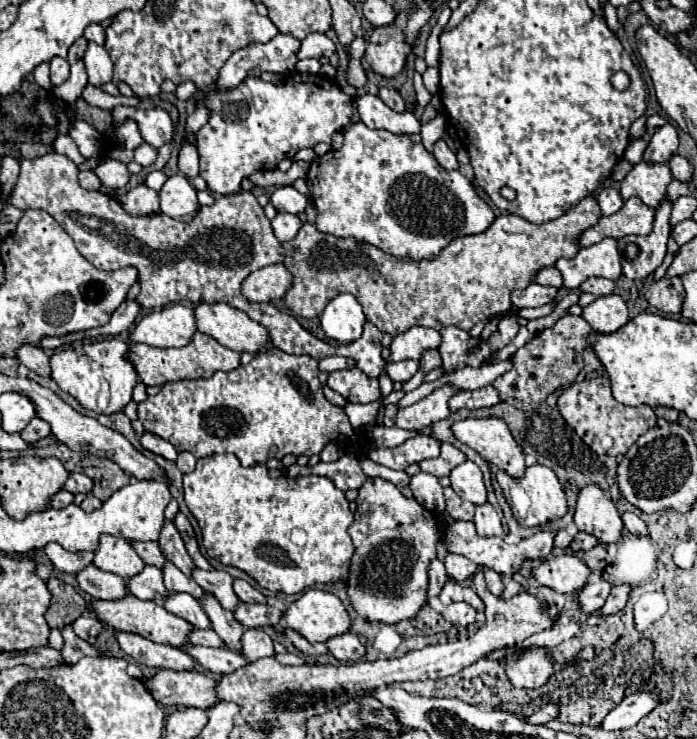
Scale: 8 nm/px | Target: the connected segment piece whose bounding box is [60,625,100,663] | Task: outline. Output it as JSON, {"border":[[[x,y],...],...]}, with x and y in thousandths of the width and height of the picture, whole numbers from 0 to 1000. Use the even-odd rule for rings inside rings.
{"border":[[[92,846],[86,851],[86,857],[92,862],[89,889],[95,897],[109,897],[109,894],[115,894],[115,889],[123,889],[123,886],[143,886],[138,876],[132,876],[126,867],[115,867],[115,862],[109,862],[109,857],[103,857],[103,846]]]}

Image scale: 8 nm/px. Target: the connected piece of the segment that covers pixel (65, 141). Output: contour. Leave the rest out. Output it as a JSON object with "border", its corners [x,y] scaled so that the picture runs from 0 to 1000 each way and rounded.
{"border":[[[83,183],[83,188],[77,191],[77,204],[86,210],[95,210],[100,218],[106,218],[109,223],[118,223],[123,215],[112,207],[112,199],[106,196],[106,191],[100,188],[100,183]]]}

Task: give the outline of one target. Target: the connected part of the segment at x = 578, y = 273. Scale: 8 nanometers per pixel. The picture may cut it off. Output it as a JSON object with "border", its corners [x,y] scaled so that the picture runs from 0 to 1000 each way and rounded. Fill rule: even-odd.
{"border":[[[867,323],[855,332],[835,334],[821,350],[801,350],[801,367],[809,375],[809,388],[826,394],[844,375],[861,372],[884,380],[892,372],[884,323]]]}

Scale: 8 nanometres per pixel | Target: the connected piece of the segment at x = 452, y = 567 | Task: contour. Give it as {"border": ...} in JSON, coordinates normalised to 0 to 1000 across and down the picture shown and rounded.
{"border":[[[643,748],[643,751],[640,751],[637,765],[640,765],[643,778],[646,778],[651,786],[657,786],[657,789],[669,786],[669,783],[677,781],[680,773],[683,773],[683,765],[680,765],[677,759],[671,759],[669,754],[651,751],[651,748]]]}

